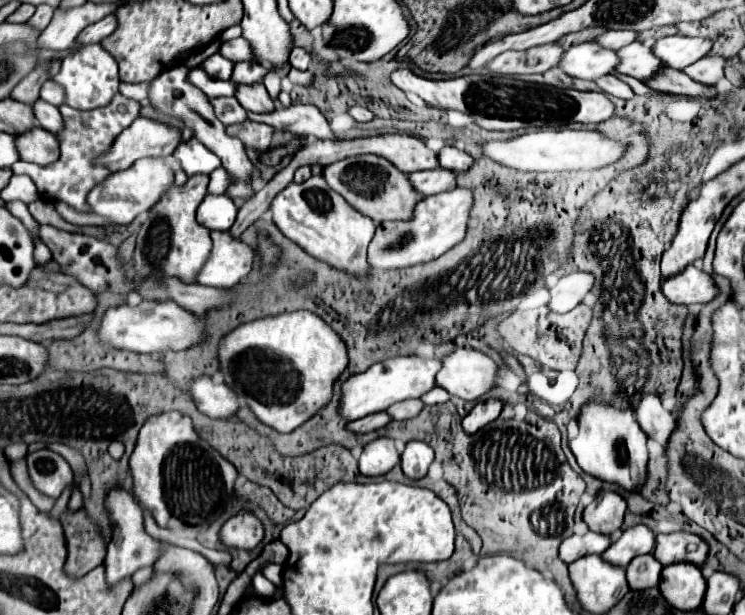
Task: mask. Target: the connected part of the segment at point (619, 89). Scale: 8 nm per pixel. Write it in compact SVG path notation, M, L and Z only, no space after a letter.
M605 76L605 78L597 78L597 80L593 80L597 86L599 86L599 90L603 92L603 94L611 94L611 96L617 96L617 98L633 98L635 94L631 92L631 88L625 84L625 82L621 82L619 78L615 78L615 76Z

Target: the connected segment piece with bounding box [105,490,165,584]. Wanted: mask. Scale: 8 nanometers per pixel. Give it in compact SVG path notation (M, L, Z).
M113 490L109 496L107 496L107 506L111 510L111 516L113 516L113 524L115 524L115 530L113 530L113 538L109 542L109 548L107 548L107 558L105 558L105 566L107 566L107 582L109 584L117 584L121 578L125 576L133 576L135 570L143 568L143 566L149 566L151 562L155 562L161 552L163 552L163 542L151 538L147 532L145 532L145 526L143 526L143 510L141 506L133 500L133 496L127 492L127 490Z

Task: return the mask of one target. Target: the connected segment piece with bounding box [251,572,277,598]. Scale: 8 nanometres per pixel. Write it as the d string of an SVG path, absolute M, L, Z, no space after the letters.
M257 572L255 576L253 576L253 588L255 588L255 592L259 594L259 596L265 596L265 598L269 598L269 596L273 596L275 594L275 584L271 584L261 572Z

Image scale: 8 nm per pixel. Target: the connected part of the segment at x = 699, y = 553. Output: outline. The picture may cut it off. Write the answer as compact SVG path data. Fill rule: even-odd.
M673 532L673 534L657 534L657 546L653 556L663 564L677 564L677 562L691 562L695 566L705 564L709 546L695 534L689 532Z

